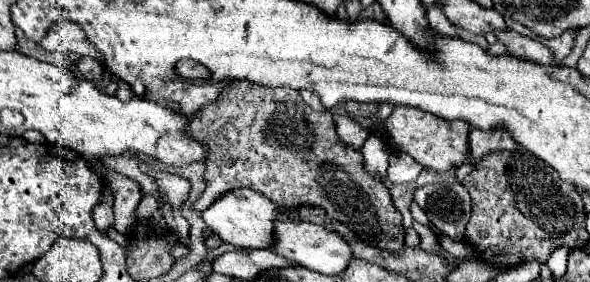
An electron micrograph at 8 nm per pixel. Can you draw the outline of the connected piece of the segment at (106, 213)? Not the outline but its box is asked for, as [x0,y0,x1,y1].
[94,188,114,232]

